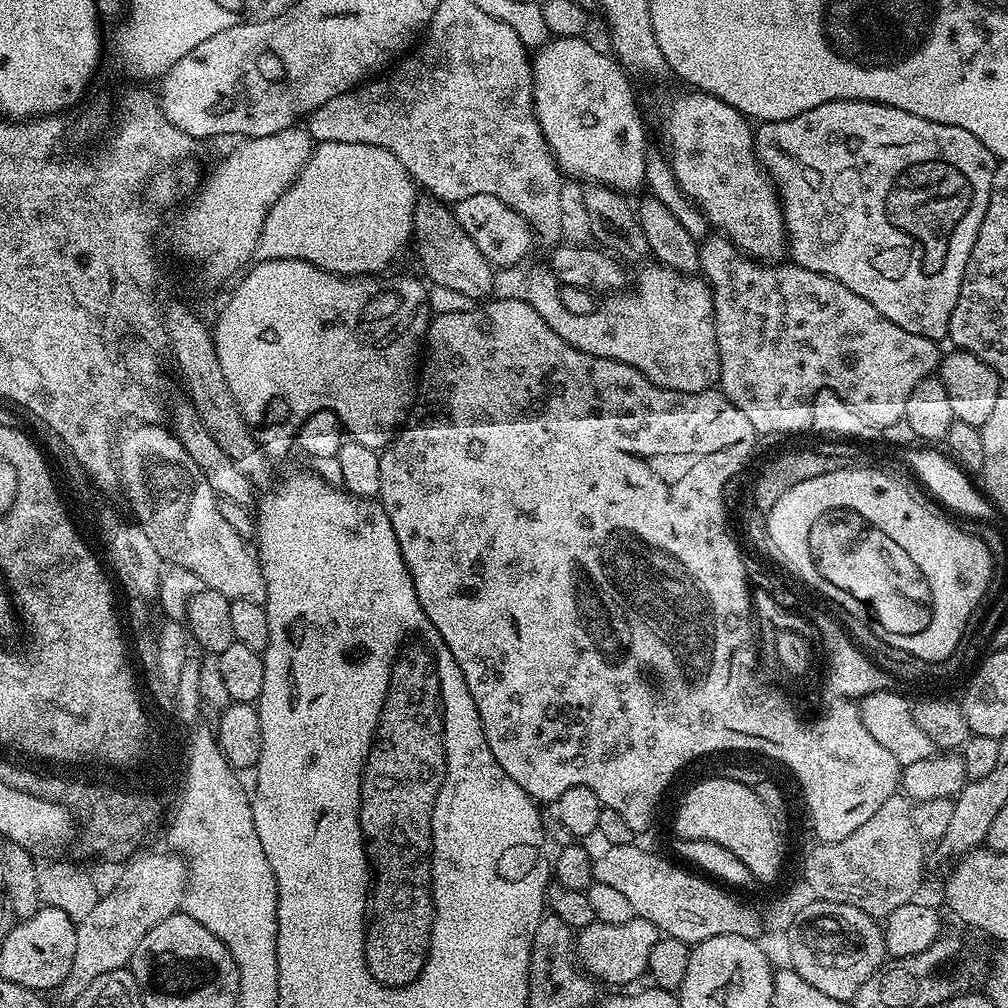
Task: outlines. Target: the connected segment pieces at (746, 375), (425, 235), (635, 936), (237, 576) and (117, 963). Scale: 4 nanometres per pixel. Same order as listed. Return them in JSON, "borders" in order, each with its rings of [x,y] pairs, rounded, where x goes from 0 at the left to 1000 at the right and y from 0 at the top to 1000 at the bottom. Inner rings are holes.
{"borders":[[[[706,232],[693,243],[694,264],[693,269],[697,277],[702,279],[702,285],[706,287],[706,315],[710,319],[710,338],[712,339],[712,351],[714,352],[714,376],[713,388],[718,390],[719,395],[728,399],[736,411],[740,411],[744,423],[755,433],[782,433],[785,429],[802,429],[805,426],[806,397],[816,385],[821,385],[827,391],[833,393],[849,409],[854,418],[866,421],[869,427],[886,422],[887,419],[897,416],[899,407],[899,395],[911,383],[911,379],[918,377],[932,366],[935,356],[934,342],[930,338],[919,335],[915,331],[903,331],[903,327],[895,327],[895,323],[887,323],[859,296],[851,296],[847,288],[839,288],[835,280],[823,276],[819,272],[812,272],[808,268],[800,268],[796,264],[785,260],[755,260],[739,254],[734,247],[729,246],[725,240],[713,233]]],[[[432,196],[418,197],[409,213],[409,220],[413,250],[429,282],[454,288],[454,292],[462,292],[462,296],[470,300],[480,300],[488,294],[489,263],[485,262],[478,248],[470,244],[470,236],[458,228],[449,207],[443,201]]],[[[637,912],[612,917],[589,916],[574,922],[571,933],[573,955],[588,973],[599,976],[627,976],[643,963],[645,942],[657,931],[657,926]]],[[[139,419],[123,438],[117,440],[117,476],[123,479],[123,488],[127,491],[127,500],[135,511],[134,519],[149,534],[153,546],[157,546],[160,557],[164,561],[183,563],[189,567],[195,576],[198,575],[203,584],[211,583],[220,588],[229,597],[247,595],[253,599],[261,599],[264,593],[264,577],[260,573],[258,557],[247,537],[228,522],[216,510],[214,487],[204,478],[200,466],[188,450],[185,450],[185,442],[166,424],[158,425],[155,419]]],[[[166,844],[146,845],[132,849],[122,858],[123,866],[116,871],[115,878],[107,886],[104,884],[93,903],[76,916],[73,954],[69,966],[65,966],[58,981],[63,994],[77,990],[93,970],[101,970],[101,966],[124,959],[133,942],[137,942],[137,935],[141,935],[161,911],[169,911],[180,904],[183,885],[187,881],[186,856],[178,848]]]]}

